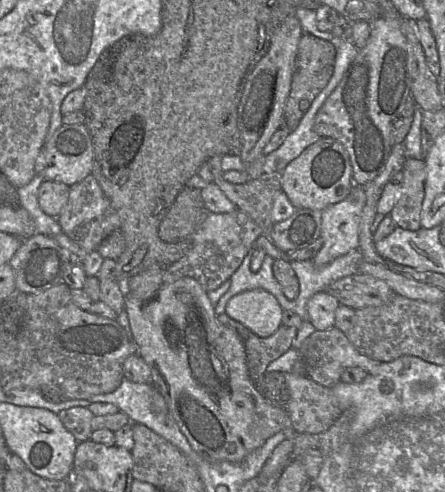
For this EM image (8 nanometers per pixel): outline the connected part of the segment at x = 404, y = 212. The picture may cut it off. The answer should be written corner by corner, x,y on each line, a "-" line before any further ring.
407,158
401,172
403,173
401,190
389,216
397,226
416,231
421,228
420,214
426,179
425,160

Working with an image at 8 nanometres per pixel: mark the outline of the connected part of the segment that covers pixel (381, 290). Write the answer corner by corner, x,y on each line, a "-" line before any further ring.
362,273
340,278
324,291
335,297
341,305
354,310
384,305
395,294
385,281

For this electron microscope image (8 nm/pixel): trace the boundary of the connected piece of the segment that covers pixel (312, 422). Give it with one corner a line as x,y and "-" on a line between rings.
294,371
279,374
286,376
290,399
285,410
292,421
292,429
299,433
327,431
341,411
332,387
326,387

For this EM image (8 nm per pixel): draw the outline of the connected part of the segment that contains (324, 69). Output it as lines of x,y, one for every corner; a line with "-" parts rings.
303,33
298,43
291,88
283,110
281,128
293,131
298,126
315,97
329,82
333,74
335,55
336,48
331,42

